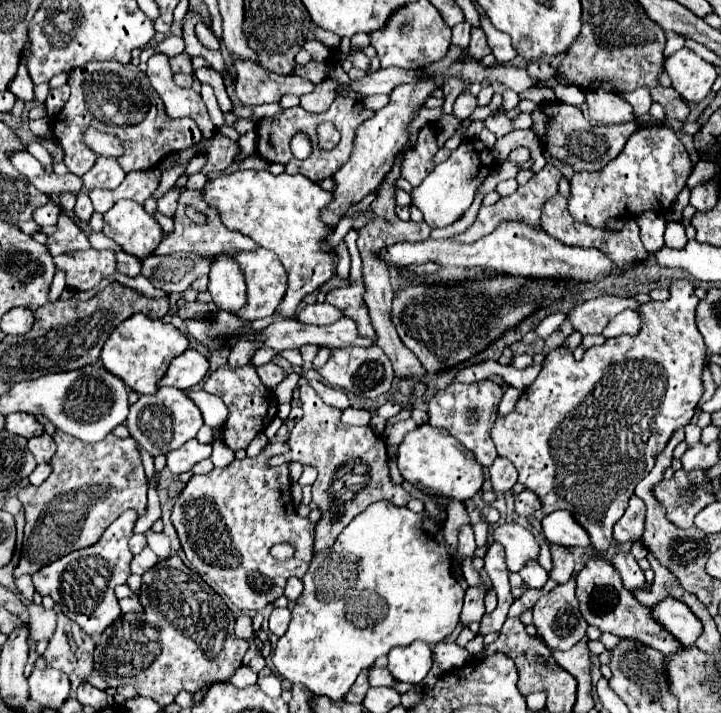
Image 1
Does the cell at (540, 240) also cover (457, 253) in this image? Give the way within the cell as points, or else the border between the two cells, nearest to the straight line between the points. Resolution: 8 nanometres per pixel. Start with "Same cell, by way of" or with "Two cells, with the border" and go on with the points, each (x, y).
Same cell, by way of (517, 228), (510, 230)

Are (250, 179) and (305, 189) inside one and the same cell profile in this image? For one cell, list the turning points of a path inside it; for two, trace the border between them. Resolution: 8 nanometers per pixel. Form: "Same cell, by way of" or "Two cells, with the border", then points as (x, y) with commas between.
Same cell, by way of (304, 199)

